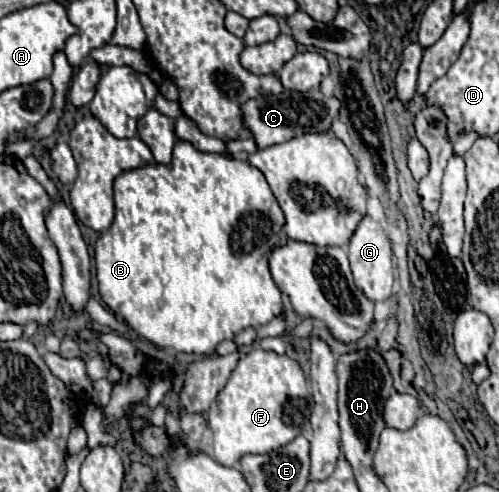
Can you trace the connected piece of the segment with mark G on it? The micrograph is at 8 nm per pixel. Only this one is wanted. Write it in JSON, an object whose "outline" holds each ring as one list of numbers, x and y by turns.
{"outline":[[363,216,363,220,357,224,347,244,347,256,355,278,355,286,373,302,387,300,393,288,393,262,391,262,393,252,391,252,391,242,377,220,373,220,371,216]]}

